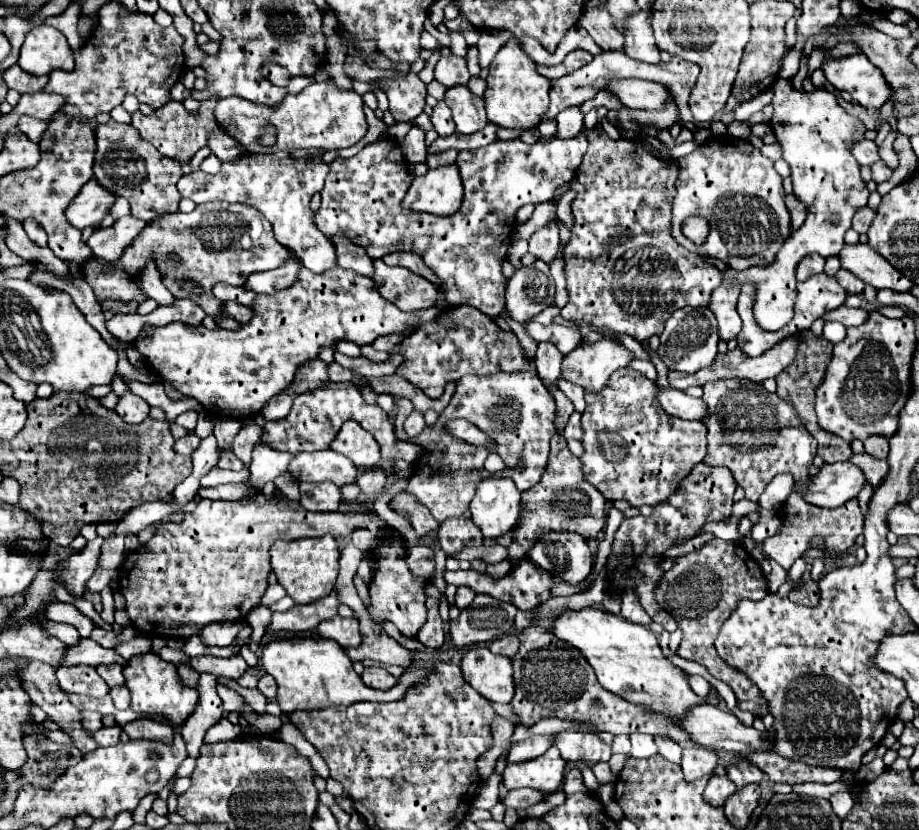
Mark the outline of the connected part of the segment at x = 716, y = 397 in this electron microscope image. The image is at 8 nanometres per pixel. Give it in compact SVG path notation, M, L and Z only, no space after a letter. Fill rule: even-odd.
M718 380L708 382L704 388L704 402L710 408L710 416L704 420L708 426L708 454L704 458L710 466L726 466L732 470L738 486L746 490L746 498L758 502L760 494L768 482L782 472L794 474L798 482L808 480L808 466L816 456L816 438L804 430L796 410L790 402L784 402L778 394L770 394L762 384L746 380ZM756 410L772 410L772 428L770 430L752 430L752 422L758 416ZM730 420L738 420L738 428L730 430Z

